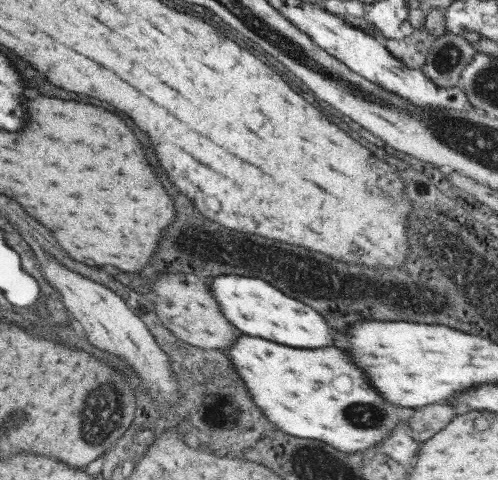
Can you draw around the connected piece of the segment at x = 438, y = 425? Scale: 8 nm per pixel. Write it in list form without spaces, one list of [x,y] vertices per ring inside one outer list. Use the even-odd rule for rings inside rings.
[[[424,406],[424,408],[418,408],[412,418],[408,420],[410,422],[410,428],[412,428],[412,438],[424,442],[428,438],[432,438],[438,430],[442,430],[452,418],[456,416],[456,410],[452,406]]]

